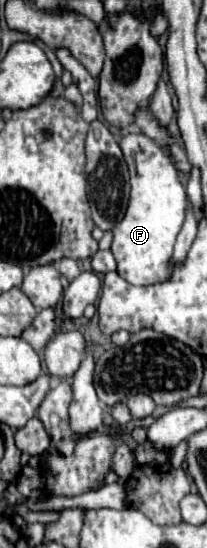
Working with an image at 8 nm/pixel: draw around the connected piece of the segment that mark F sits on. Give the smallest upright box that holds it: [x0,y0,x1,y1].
[112,133,188,285]

